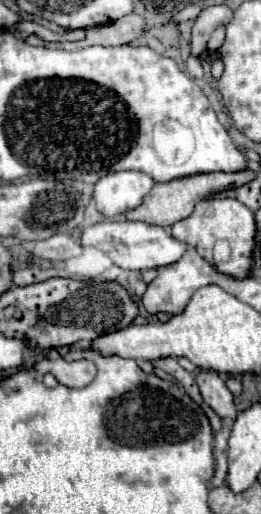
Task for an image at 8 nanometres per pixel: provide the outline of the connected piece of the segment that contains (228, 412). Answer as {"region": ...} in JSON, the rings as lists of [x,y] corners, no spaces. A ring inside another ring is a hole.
{"region":[[[201,370],[197,374],[197,384],[199,384],[199,390],[201,390],[205,404],[211,406],[213,412],[221,420],[235,420],[237,410],[235,410],[235,404],[233,404],[233,394],[225,386],[225,380],[217,372]]]}

